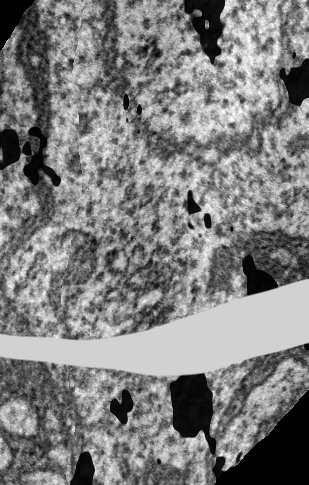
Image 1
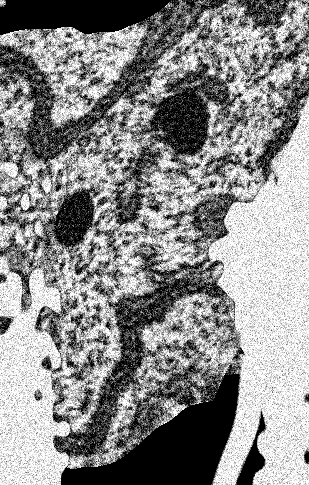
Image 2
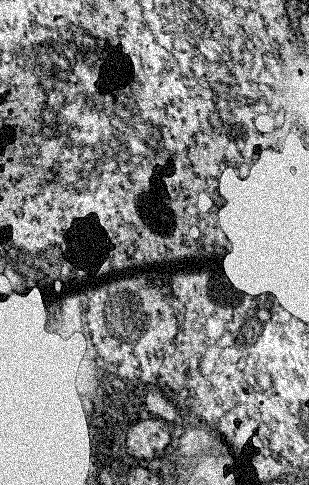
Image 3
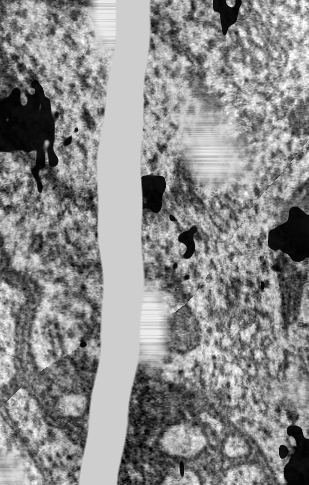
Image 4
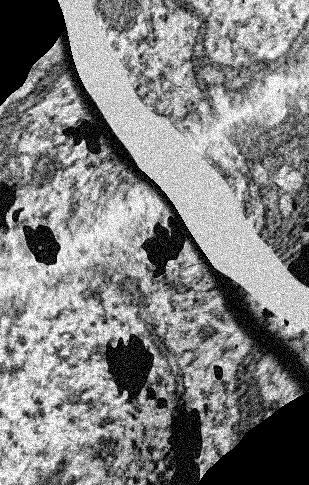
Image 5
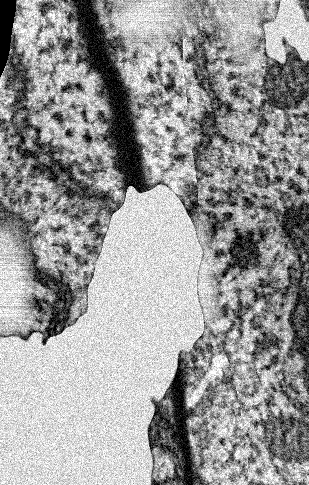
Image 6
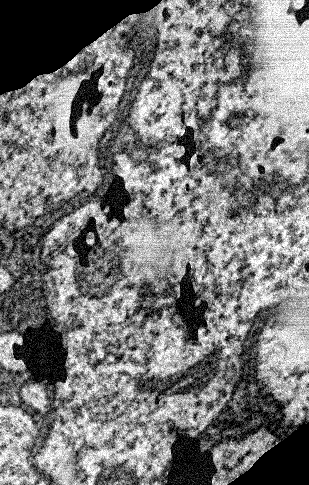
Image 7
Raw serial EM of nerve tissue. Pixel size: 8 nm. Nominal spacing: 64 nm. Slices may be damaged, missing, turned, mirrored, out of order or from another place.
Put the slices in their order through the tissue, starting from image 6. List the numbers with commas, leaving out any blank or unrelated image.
6, 5, 1, 4, 7, 3, 2

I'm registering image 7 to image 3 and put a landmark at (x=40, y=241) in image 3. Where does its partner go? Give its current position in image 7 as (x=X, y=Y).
(x=156, y=129)

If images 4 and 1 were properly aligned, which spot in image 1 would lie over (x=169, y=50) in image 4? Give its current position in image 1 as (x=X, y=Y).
(x=269, y=22)

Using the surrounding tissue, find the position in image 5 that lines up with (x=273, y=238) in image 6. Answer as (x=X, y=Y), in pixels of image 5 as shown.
(x=14, y=169)

